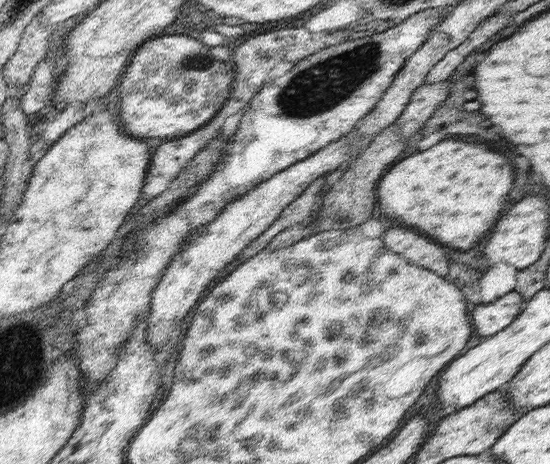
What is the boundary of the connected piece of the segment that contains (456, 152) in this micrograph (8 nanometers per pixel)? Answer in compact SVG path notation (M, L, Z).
M442 140L430 150L412 154L410 158L398 162L396 166L393 165L388 172L386 171L378 184L376 210L380 210L384 216L396 218L402 224L426 230L424 234L436 238L442 244L448 244L456 250L468 250L494 228L496 220L504 210L512 186L514 170L502 154L492 152L484 144Z

